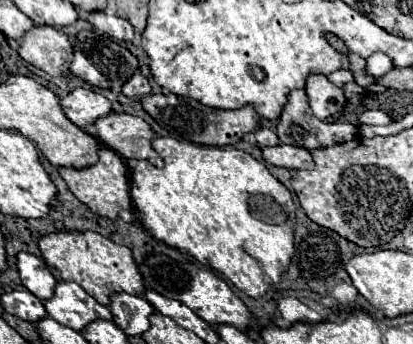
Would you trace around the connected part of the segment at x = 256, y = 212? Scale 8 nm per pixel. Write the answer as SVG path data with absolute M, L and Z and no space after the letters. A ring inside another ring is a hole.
M155 137L153 139L153 149L163 157L165 161L165 167L163 169L157 169L153 167L149 161L137 161L137 165L133 167L131 171L131 199L135 203L135 207L139 209L139 219L143 223L143 227L157 239L157 241L163 241L167 243L169 247L175 247L175 249L181 249L181 251L187 251L191 257L195 257L203 267L217 271L221 273L225 279L229 279L239 291L247 293L249 297L263 297L267 293L267 289L271 285L277 285L281 281L281 275L287 271L289 267L289 261L293 257L293 225L295 225L295 205L293 205L293 199L289 197L289 189L285 185L281 185L269 171L267 167L263 165L263 161L257 161L253 159L251 155L239 151L234 146L228 145L226 147L207 147L205 145L195 145L190 141L181 141L176 137ZM249 199L255 199L257 203L253 205L253 211L251 211L251 201Z

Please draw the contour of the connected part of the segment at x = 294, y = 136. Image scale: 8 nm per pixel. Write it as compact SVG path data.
M301 89L289 93L289 101L279 117L275 131L283 145L303 147L307 151L329 147L341 141L351 141L357 135L355 125L325 123L315 119L307 103L307 93Z

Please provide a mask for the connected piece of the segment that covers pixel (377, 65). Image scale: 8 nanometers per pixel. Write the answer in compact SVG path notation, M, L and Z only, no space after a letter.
M373 53L369 59L367 59L367 65L365 65L365 73L379 79L383 77L385 73L389 73L393 69L393 63L389 61L389 57L385 53Z

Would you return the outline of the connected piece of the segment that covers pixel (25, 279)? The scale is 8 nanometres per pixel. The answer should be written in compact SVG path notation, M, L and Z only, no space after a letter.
M19 253L17 255L17 269L21 283L41 301L47 301L55 293L57 279L49 271L47 263L41 257L35 257L31 253Z

